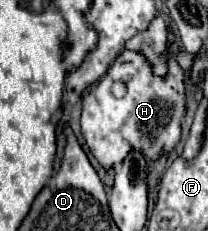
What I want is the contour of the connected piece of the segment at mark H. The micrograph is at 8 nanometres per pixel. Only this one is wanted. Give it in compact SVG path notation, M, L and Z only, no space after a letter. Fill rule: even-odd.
M123 50L105 76L101 76L101 80L83 96L81 132L91 154L105 170L121 164L131 150L139 150L147 162L155 162L179 144L185 106L185 72L173 54L167 54L167 74L157 76L153 74L153 64L149 64L141 52ZM119 80L127 86L123 98L115 98L111 92L111 86Z

